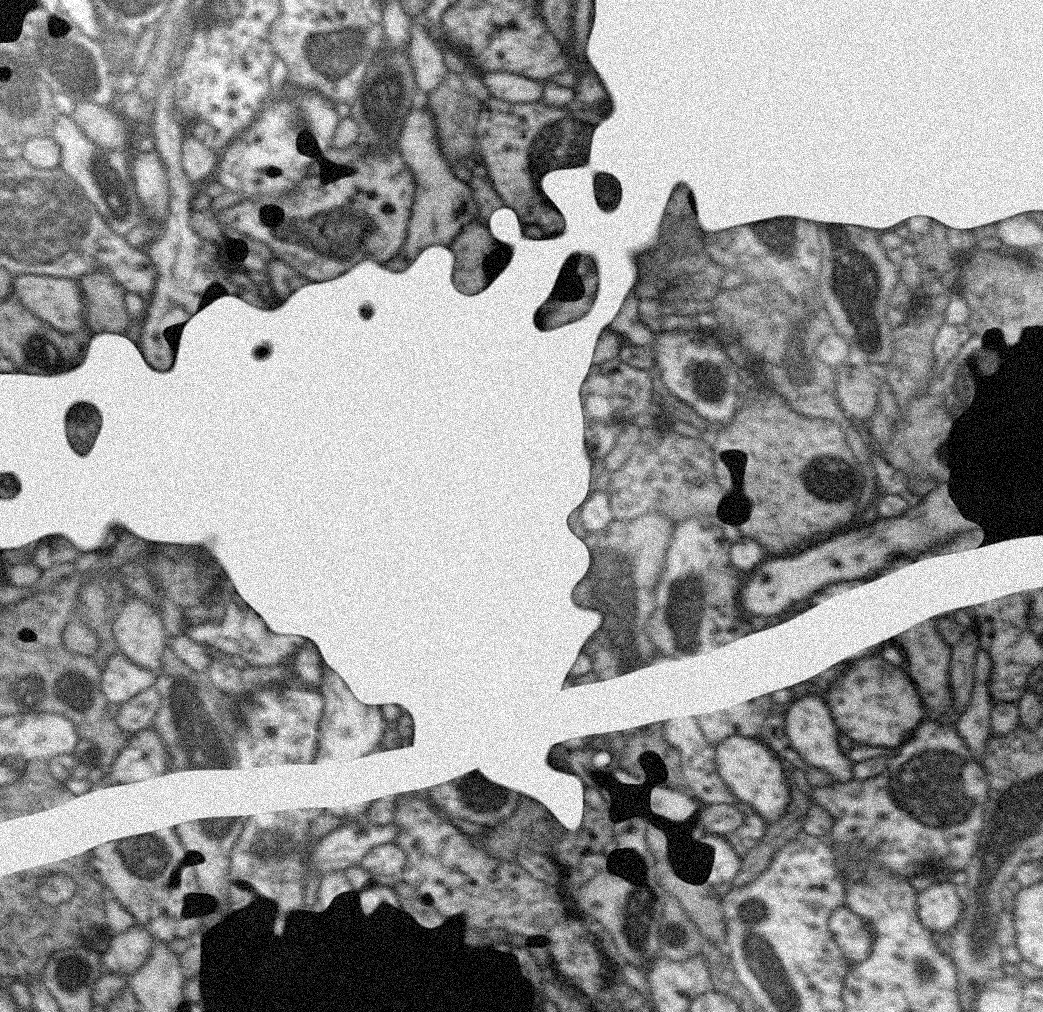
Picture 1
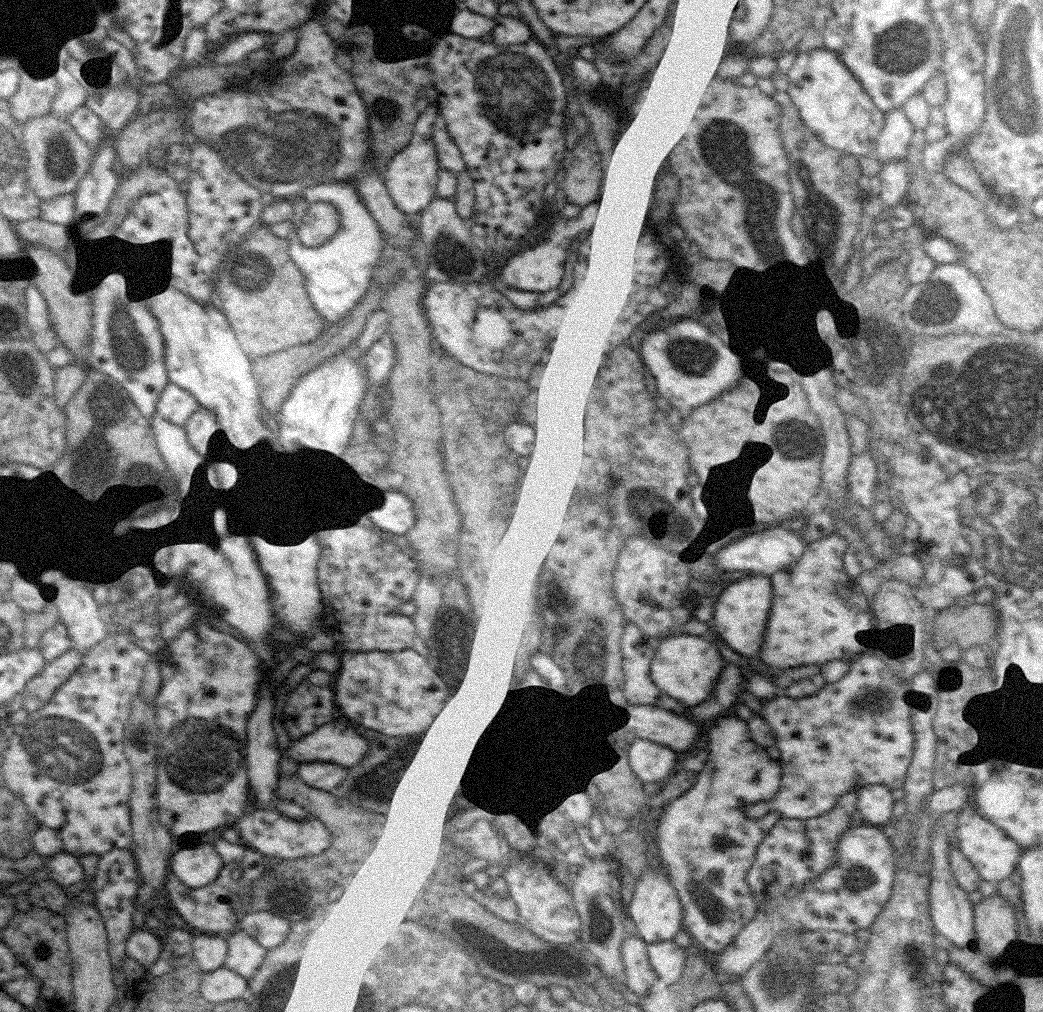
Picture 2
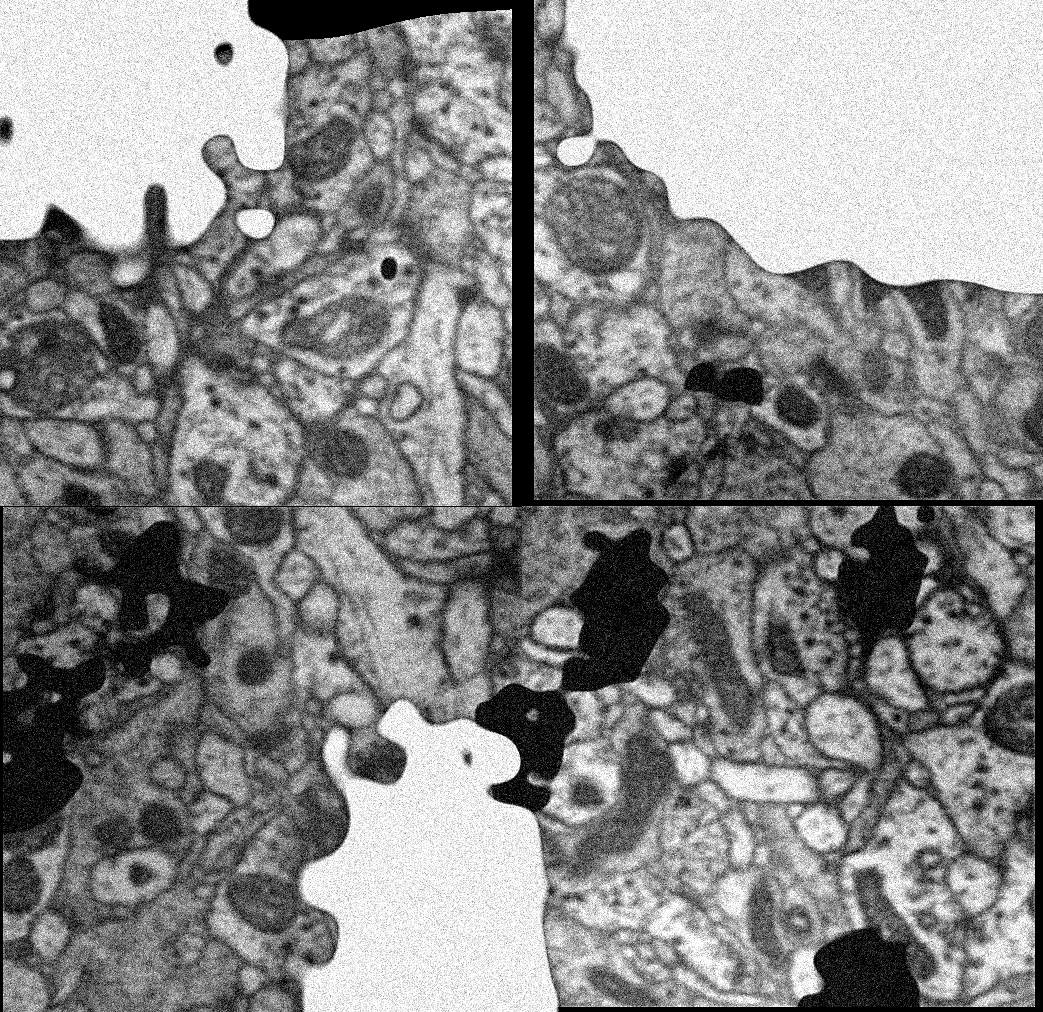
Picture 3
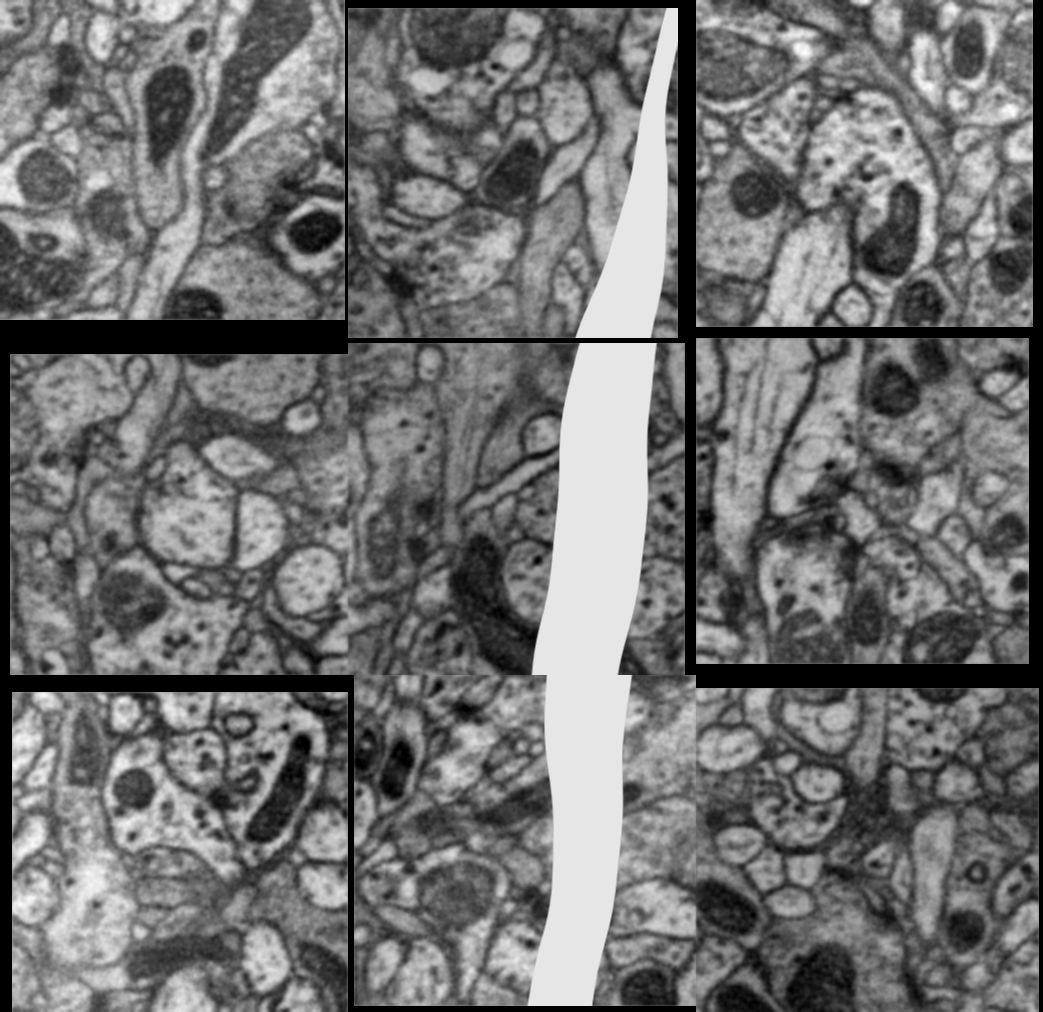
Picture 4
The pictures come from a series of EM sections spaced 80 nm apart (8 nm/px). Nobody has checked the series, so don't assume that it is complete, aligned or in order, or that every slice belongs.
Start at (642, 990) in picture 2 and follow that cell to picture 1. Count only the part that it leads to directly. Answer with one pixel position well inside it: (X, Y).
(674, 984)

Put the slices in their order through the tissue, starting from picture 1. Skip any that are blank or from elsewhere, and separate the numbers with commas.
1, 3, 4, 2

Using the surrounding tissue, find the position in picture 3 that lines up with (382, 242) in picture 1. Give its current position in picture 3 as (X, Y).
(387, 331)

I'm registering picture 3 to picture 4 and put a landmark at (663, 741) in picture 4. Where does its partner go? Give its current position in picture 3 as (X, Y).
(572, 939)

